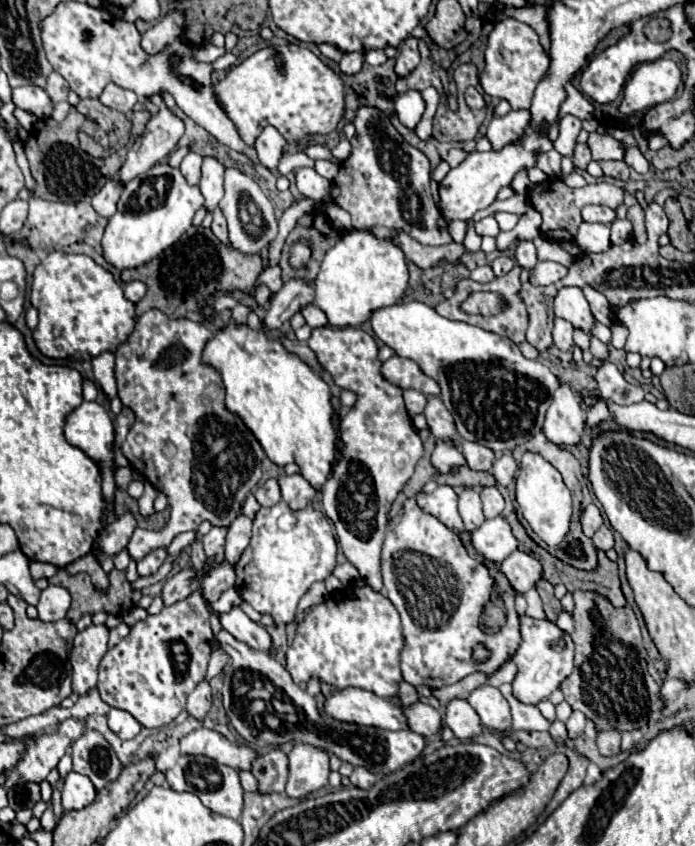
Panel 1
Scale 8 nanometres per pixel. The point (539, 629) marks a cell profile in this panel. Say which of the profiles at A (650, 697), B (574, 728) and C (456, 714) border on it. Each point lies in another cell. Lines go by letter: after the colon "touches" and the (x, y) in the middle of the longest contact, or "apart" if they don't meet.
A: touches (572, 661)
B: apart
C: apart

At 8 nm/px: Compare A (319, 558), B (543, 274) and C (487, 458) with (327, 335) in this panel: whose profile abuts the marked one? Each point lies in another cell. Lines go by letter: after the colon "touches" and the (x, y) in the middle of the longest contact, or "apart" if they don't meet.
A: touches (332, 526)
B: apart
C: apart

